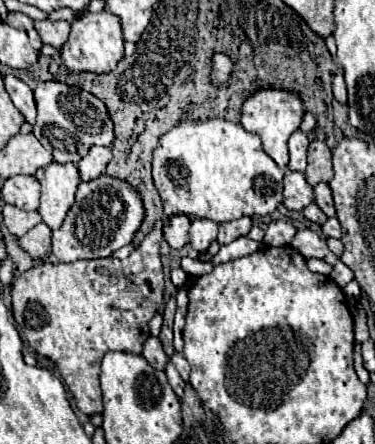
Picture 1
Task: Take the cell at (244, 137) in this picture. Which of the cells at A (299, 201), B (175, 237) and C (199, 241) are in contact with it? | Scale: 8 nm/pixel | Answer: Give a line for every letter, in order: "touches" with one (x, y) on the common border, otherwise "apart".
A: touches (283, 187)
B: touches (181, 213)
C: touches (206, 218)

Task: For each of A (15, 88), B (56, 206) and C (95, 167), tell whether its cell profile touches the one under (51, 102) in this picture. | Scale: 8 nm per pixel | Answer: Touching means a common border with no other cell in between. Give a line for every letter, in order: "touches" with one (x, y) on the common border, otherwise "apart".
A: touches (36, 107)
B: touches (65, 163)
C: touches (90, 149)

